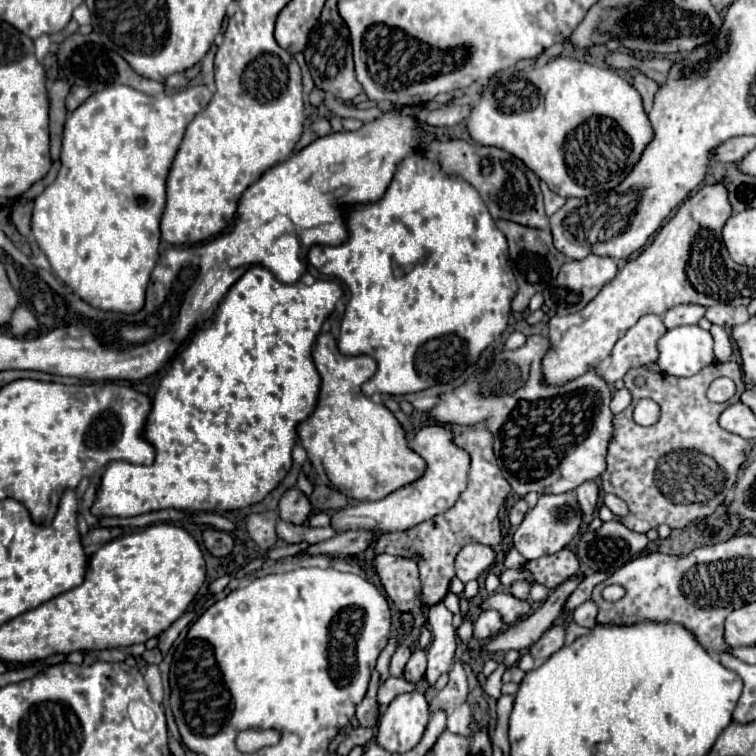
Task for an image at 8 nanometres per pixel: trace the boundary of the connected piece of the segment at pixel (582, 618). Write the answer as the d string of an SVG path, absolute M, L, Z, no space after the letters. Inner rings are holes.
M591 601L581 603L575 611L573 611L573 621L581 627L595 627L595 615L597 615L597 607Z

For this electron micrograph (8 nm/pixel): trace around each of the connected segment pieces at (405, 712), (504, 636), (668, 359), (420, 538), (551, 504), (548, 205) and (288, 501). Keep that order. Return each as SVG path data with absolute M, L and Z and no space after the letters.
M419 691L397 695L379 717L377 743L391 751L411 751L429 721L429 703Z
M579 575L577 579L567 579L565 583L555 587L549 593L549 597L543 601L543 605L539 605L525 621L509 625L505 631L501 631L491 641L487 641L481 649L487 655L507 653L511 649L515 651L529 649L531 643L535 643L535 639L539 639L557 621L559 607L563 607L563 599L567 599L567 595L579 585L579 579L583 577Z
M697 325L669 329L657 341L657 367L663 375L689 377L713 361L713 337Z
M467 427L461 433L453 435L453 443L463 451L467 451L471 457L469 485L459 497L459 501L455 503L455 507L437 515L435 519L421 523L419 527L413 527L411 531L379 535L375 537L375 543L373 543L375 553L389 553L389 555L405 557L417 563L419 579L421 579L421 591L417 597L423 607L441 603L449 593L449 583L455 575L453 557L459 553L463 543L469 543L471 539L487 543L489 547L495 547L501 543L497 513L505 503L507 495L511 493L511 485L501 475L501 469L497 465L497 457L493 453L493 437L487 427Z
M575 491L563 495L541 495L537 505L525 515L523 523L513 533L515 549L527 559L539 559L543 555L553 555L561 551L583 525L583 513L579 511L579 503L575 499Z
M541 183L541 191L543 191L543 197L545 197L545 211L547 211L547 215L553 215L555 211L559 211L565 205L565 199L561 195L553 193L545 183Z
M287 489L279 501L279 513L281 513L281 519L283 521L289 521L289 523L305 523L309 513L311 513L311 503L307 499L307 495L299 489Z

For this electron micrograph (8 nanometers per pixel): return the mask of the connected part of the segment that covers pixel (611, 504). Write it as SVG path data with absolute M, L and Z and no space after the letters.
M605 493L603 495L603 503L611 509L611 513L615 513L615 515L627 515L627 505L623 503L623 499L619 499L617 495L613 495L613 493Z

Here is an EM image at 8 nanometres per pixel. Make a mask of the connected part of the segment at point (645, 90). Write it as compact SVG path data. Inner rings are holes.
M635 73L635 77L633 77L633 87L639 91L639 95L641 95L641 99L643 99L645 111L649 111L649 109L651 109L651 103L653 103L653 95L655 95L655 91L657 91L659 85L657 85L653 79L649 79L647 75Z

